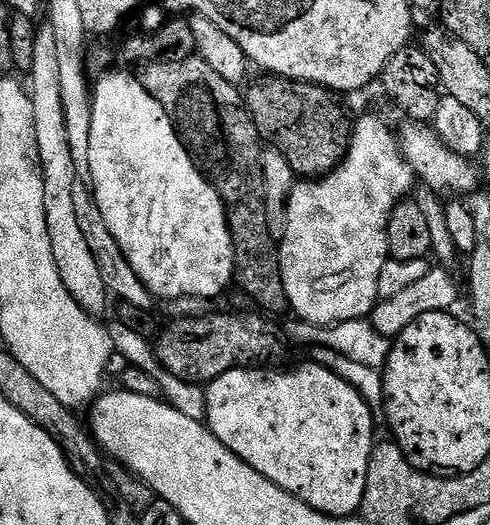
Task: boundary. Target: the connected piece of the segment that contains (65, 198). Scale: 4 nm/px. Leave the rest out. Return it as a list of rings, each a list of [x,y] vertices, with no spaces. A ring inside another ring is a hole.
[[[48,24],[43,25],[35,36],[35,55],[28,79],[32,116],[36,120],[38,165],[44,180],[44,216],[48,220],[48,244],[52,244],[52,260],[56,260],[56,272],[60,272],[60,280],[64,280],[64,288],[68,288],[72,300],[76,300],[76,304],[80,304],[80,308],[89,314],[102,316],[106,310],[108,291],[74,210],[72,184],[76,184],[76,164],[72,160],[72,148],[68,148],[68,124],[64,124],[56,35]]]

